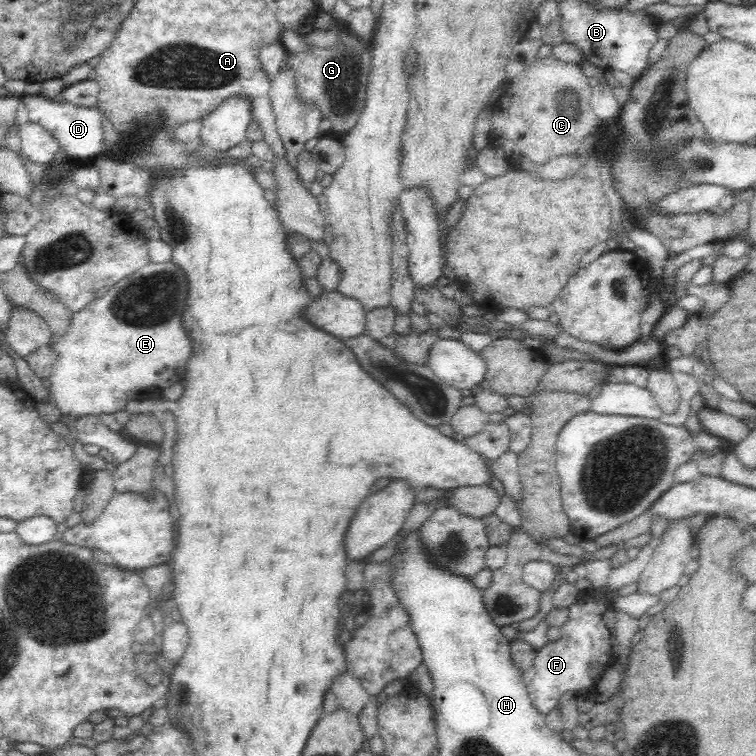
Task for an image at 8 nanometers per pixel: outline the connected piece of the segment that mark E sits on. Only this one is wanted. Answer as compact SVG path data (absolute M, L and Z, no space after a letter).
M152 261L143 266L140 270L129 274L120 282L117 282L105 295L98 297L82 312L73 314L70 326L64 336L59 337L53 335L49 345L57 353L57 359L52 368L52 372L47 380L49 390L54 395L56 406L60 409L62 415L70 415L75 418L86 415L98 414L112 414L121 410L125 410L126 405L130 400L144 400L144 399L159 399L162 400L162 391L173 384L180 383L183 374L186 370L186 362L190 359L192 354L192 341L186 335L186 331L182 329L182 314L186 309L186 275L182 273L182 269L178 265L174 265L172 261L163 263L154 263Z

